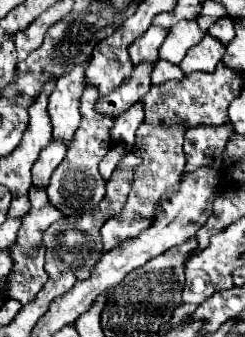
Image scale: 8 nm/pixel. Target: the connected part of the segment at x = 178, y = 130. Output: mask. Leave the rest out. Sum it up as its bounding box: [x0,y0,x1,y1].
[100,123,184,251]

